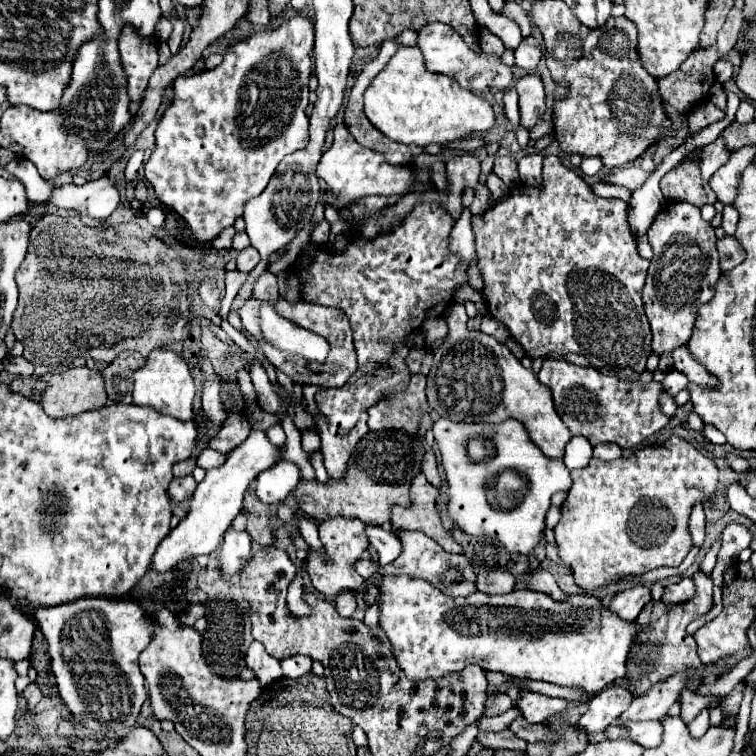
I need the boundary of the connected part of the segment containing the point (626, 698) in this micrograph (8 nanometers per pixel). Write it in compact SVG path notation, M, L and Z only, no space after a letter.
M608 685L600 693L596 693L588 705L588 711L580 717L576 723L578 729L586 733L604 731L608 725L612 725L632 703L634 695L624 685Z

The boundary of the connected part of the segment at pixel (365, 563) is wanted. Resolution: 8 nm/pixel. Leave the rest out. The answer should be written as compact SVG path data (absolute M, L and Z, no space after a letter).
M358 559L356 561L356 571L364 577L364 580L368 580L380 573L380 566L378 563L370 561L370 559Z

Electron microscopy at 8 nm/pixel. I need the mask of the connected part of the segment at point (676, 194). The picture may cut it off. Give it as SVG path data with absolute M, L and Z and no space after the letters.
M692 163L668 171L660 181L660 189L668 201L688 201L696 207L716 203L716 195L712 195L712 189L702 179L700 169Z

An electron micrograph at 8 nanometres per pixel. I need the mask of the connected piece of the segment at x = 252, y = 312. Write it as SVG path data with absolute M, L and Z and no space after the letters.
M254 297L248 299L248 301L242 305L242 323L244 323L244 327L246 327L250 333L254 333L254 335L260 339L260 331L258 331L260 321L258 321L256 309L258 309L256 299L254 299Z

